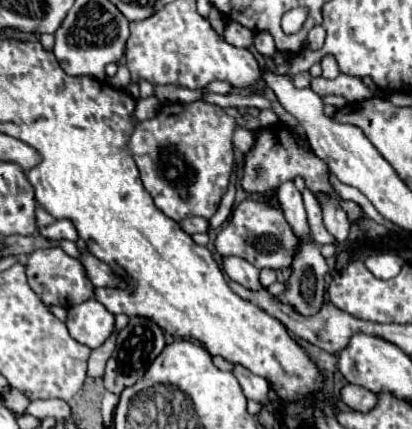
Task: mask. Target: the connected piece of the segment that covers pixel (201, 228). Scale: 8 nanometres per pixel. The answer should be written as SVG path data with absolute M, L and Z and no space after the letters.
M202 217L182 219L178 225L180 225L188 235L194 235L194 233L206 233L206 231L208 231L208 221L202 219Z

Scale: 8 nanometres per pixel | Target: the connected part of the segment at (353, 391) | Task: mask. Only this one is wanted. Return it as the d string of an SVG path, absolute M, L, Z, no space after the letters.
M346 385L342 389L342 401L354 411L370 411L372 407L376 407L378 395L358 385Z

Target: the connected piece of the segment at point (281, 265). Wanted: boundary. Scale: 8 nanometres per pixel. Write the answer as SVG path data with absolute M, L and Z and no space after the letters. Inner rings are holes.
M244 199L232 211L228 225L218 233L214 245L216 245L216 251L220 255L236 255L236 257L246 259L254 267L270 267L270 269L278 271L278 269L290 269L292 267L294 255L298 251L298 235L294 235L294 229L288 225L280 205ZM252 237L256 237L256 241L250 247Z

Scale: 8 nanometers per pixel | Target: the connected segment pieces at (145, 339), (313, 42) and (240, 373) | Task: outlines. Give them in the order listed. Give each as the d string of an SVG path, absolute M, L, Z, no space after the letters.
M130 317L128 325L118 333L116 339L116 349L112 353L112 357L108 359L106 365L106 373L104 373L104 385L108 391L112 393L122 393L122 389L134 385L150 367L150 363L160 355L160 351L164 349L166 339L164 339L164 331L152 321L152 319L142 319L142 317Z
M316 25L316 27L308 33L306 45L308 45L310 49L320 49L320 47L324 45L324 39L326 39L326 31L324 31L320 25Z
M236 365L234 367L234 375L238 379L238 383L242 385L242 391L248 399L258 401L258 403L266 403L268 401L268 381L250 373L246 367Z

